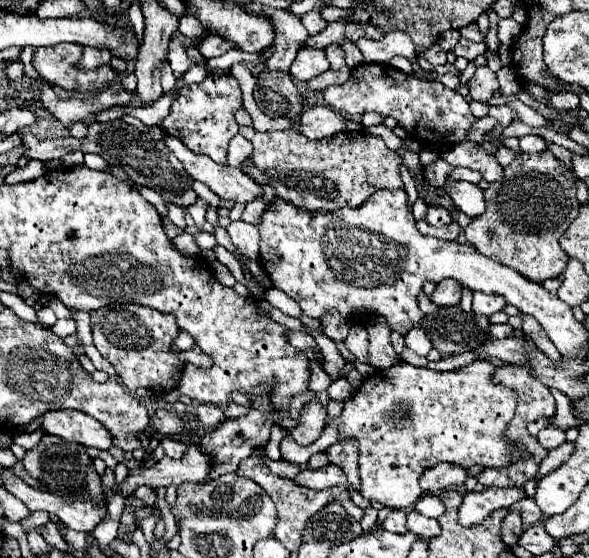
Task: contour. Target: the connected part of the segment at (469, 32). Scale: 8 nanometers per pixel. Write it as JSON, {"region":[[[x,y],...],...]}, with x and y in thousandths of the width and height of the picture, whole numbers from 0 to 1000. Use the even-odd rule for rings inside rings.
{"region":[[[801,39],[801,43],[791,47],[791,50],[784,50],[784,54],[781,54],[781,65],[795,68],[795,72],[805,72],[805,75],[822,75],[822,68],[825,68],[825,65],[815,57],[815,50],[812,50],[808,39]]]}

